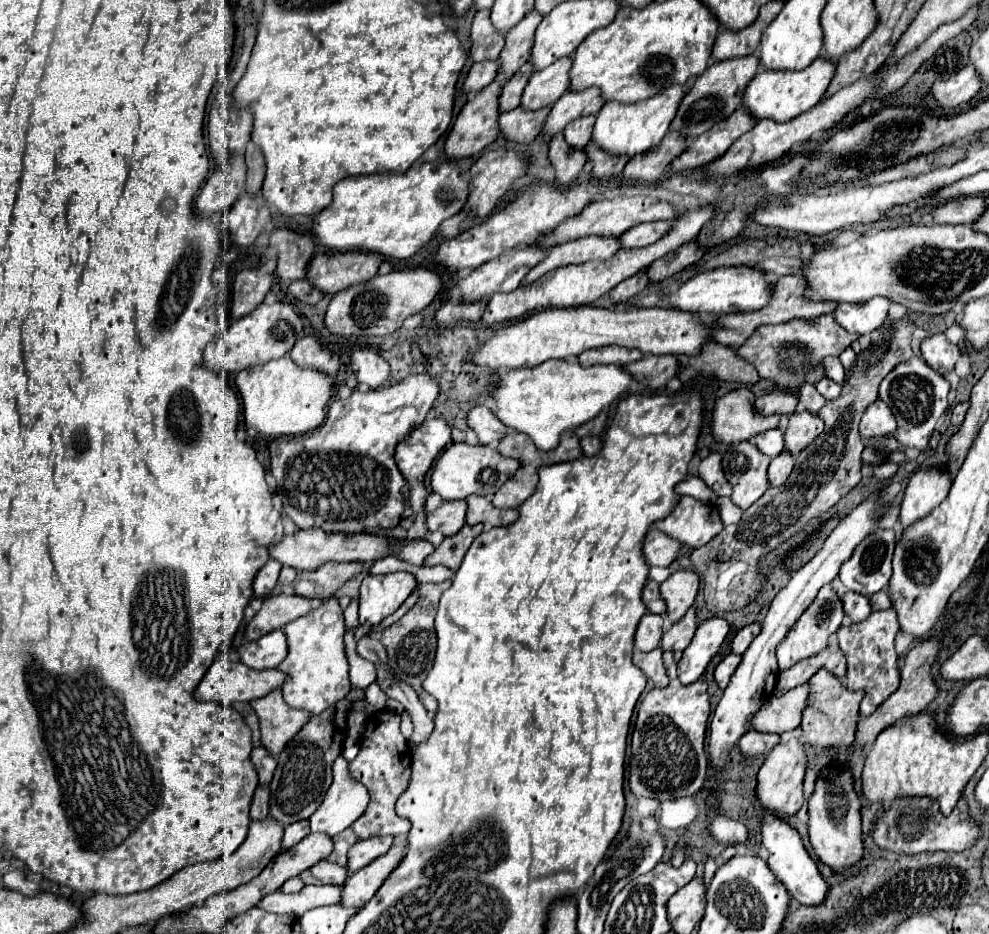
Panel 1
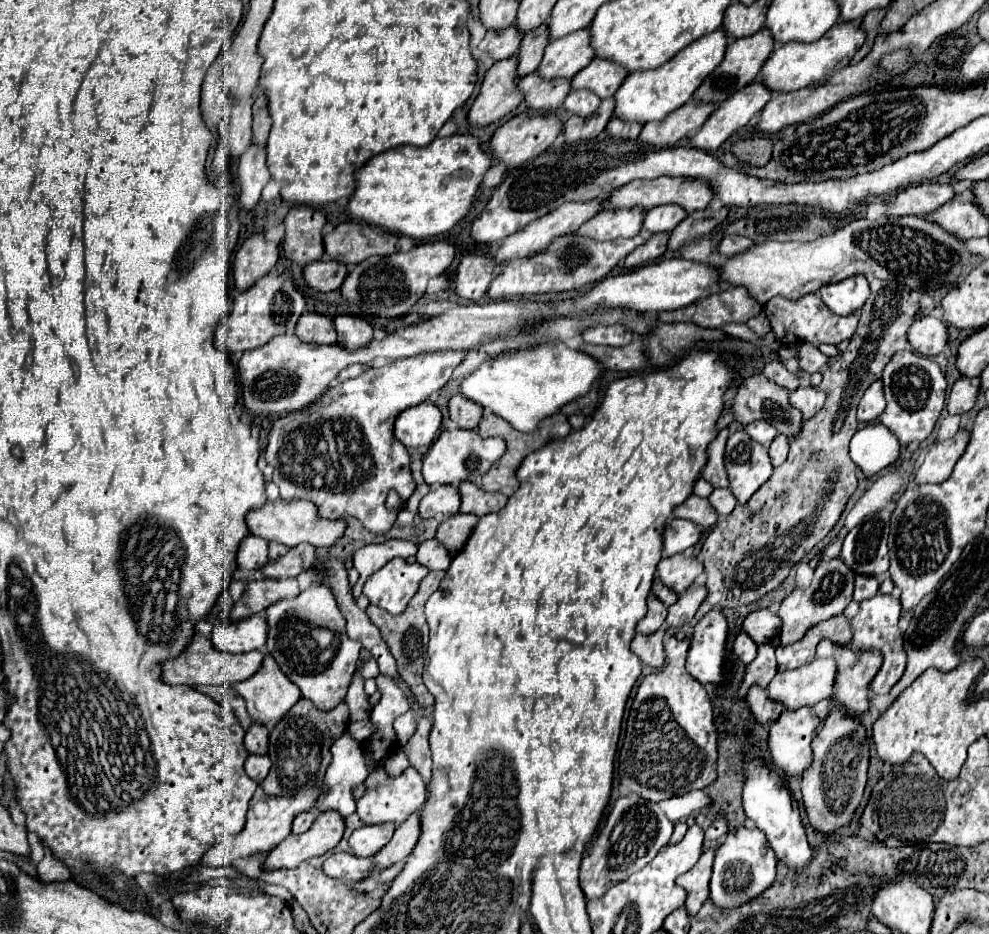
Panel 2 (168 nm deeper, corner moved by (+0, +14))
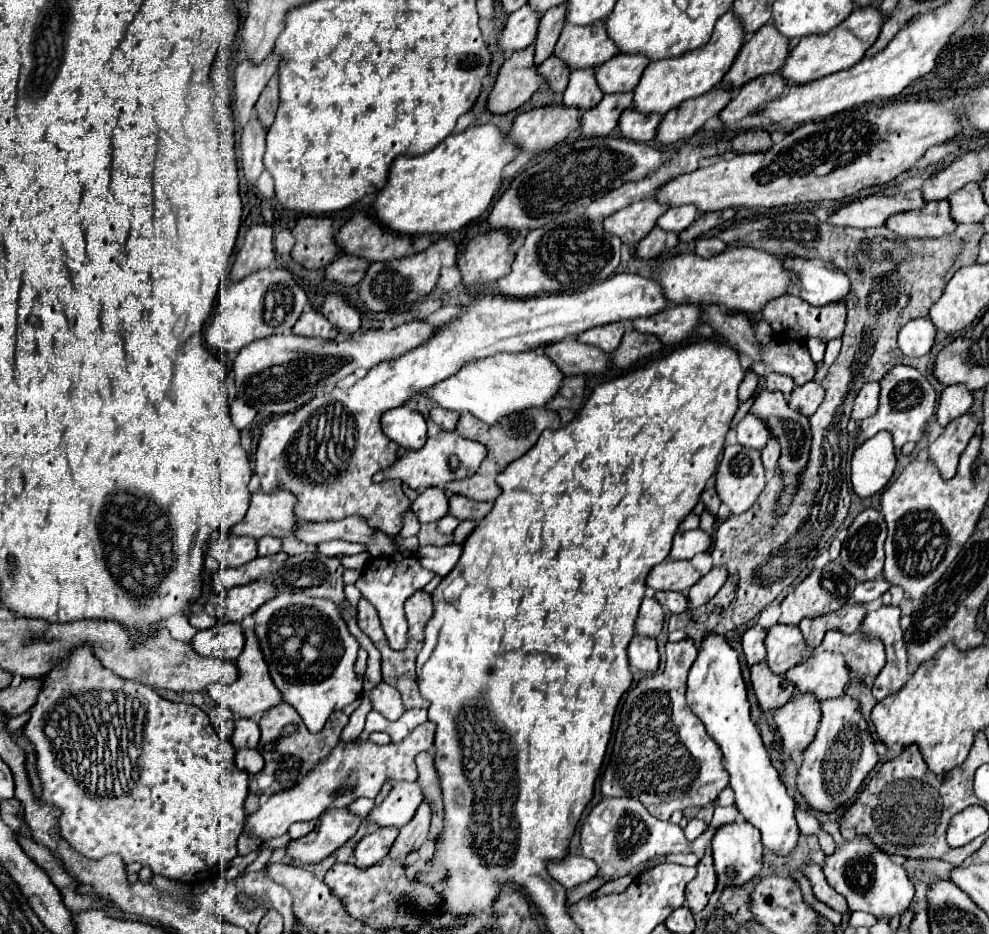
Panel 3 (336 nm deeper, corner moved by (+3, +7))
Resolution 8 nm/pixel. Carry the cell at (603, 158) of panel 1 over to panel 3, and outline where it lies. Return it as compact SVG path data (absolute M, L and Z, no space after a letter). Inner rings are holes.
M629 107L629 109L625 109L621 113L619 129L621 129L621 135L625 139L645 143L645 141L651 141L655 137L655 129L659 127L659 121L661 119L663 117L659 117L657 113L655 115L635 113L635 107Z

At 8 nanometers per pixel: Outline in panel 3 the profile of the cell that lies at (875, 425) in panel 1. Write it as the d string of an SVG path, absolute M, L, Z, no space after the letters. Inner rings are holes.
M871 381L867 385L863 385L853 401L853 413L851 417L855 421L863 421L871 415L875 415L877 411L877 405L879 405L879 383Z

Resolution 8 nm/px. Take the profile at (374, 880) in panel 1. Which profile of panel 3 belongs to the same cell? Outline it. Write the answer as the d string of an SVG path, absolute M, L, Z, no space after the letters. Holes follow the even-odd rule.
M423 801L415 813L415 817L399 831L399 837L395 845L389 851L391 859L397 859L399 855L407 855L423 845L429 833L429 823L431 823L431 807L427 801Z

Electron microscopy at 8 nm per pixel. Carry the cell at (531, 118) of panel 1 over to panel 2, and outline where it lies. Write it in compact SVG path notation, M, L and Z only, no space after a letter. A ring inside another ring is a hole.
M536 72L528 74L526 78L520 78L516 86L530 110L544 110L544 112L558 110L564 104L566 94L570 92L570 80L564 78L542 80Z

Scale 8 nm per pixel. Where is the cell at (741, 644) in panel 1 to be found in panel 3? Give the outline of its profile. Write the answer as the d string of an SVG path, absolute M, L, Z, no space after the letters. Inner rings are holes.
M775 625L769 627L767 639L767 663L773 673L783 675L787 669L807 661L813 655L813 649L805 645L803 635L797 625Z

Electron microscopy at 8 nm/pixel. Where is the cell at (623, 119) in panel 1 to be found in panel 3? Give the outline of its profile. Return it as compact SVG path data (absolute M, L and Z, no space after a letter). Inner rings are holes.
M727 11L723 17L719 17L715 31L707 45L703 45L691 53L683 53L683 57L653 61L645 69L639 85L635 87L635 109L641 113L661 113L663 115L669 109L677 107L681 101L687 101L687 99L693 99L693 97L699 97L699 95L711 91L715 85L719 85L723 81L725 73L733 65L743 43L745 43L743 25L739 25L739 19L735 17L735 13Z

